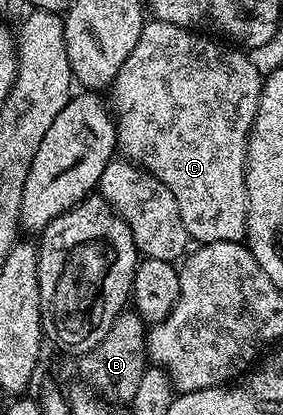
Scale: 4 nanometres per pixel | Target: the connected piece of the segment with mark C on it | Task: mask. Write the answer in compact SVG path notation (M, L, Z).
M147 21L140 40L136 40L136 48L124 60L124 68L120 68L108 94L118 128L117 149L121 157L150 171L176 196L184 228L198 244L242 242L246 236L246 145L256 120L264 74L256 68L249 53L233 48L238 49L184 26Z

